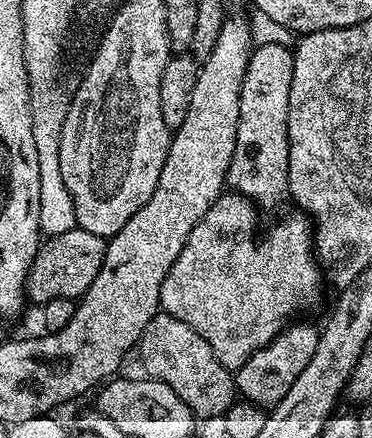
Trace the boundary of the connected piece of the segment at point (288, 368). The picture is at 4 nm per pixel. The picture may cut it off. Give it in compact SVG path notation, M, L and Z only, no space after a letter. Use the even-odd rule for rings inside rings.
M295 323L285 327L278 337L274 337L274 341L270 341L270 345L253 353L235 372L234 386L247 402L257 403L265 409L278 406L282 397L290 393L290 385L298 381L302 369L306 369L310 357L314 357L314 349L318 349L319 330L308 323Z

